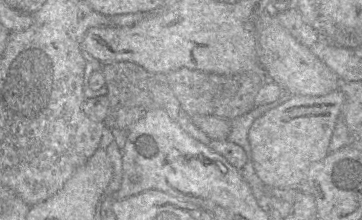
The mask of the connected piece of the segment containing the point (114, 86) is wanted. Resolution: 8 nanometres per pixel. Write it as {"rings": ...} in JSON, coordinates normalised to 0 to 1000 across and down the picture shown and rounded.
{"rings":[[[359,277],[282,291],[296,400],[293,432],[304,464],[301,514],[287,545],[296,582],[351,595],[409,505],[425,495],[456,500],[489,555],[497,505],[506,495],[467,391],[461,336],[412,327],[392,300]]]}

